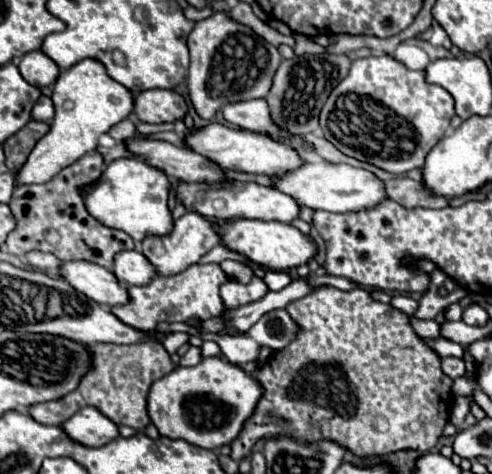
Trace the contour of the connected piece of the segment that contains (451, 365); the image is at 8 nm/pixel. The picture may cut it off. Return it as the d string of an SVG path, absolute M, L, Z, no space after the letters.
M446 357L441 360L441 367L444 374L456 379L465 374L465 363L461 358Z

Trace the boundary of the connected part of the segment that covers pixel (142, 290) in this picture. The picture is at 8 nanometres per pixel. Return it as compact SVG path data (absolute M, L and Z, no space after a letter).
M190 265L186 271L174 277L154 277L148 285L128 287L130 301L126 305L112 307L112 313L126 325L142 331L154 329L160 321L186 321L190 317L216 317L222 313L220 285L228 281L228 275L218 265Z

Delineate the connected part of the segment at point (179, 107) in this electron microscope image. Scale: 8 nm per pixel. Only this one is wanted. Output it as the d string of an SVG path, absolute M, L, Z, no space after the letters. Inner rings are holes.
M148 89L134 95L134 113L144 123L182 119L186 101L172 89Z

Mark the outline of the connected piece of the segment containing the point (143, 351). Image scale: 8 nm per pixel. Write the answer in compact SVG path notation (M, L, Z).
M158 339L154 341L140 341L138 345L114 345L114 343L102 343L102 345L88 345L86 351L92 359L90 373L82 375L82 381L74 393L68 393L66 397L60 397L58 401L46 401L36 403L28 411L30 415L44 425L62 425L66 419L70 419L76 411L82 407L96 407L102 411L108 419L112 419L116 425L128 425L136 431L144 431L144 427L150 423L146 413L146 395L150 385L164 377L166 373L174 371L178 365L170 359L166 349Z

